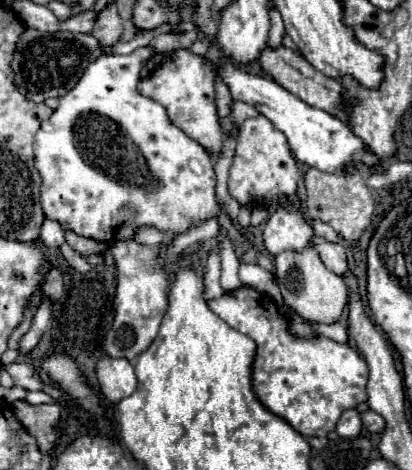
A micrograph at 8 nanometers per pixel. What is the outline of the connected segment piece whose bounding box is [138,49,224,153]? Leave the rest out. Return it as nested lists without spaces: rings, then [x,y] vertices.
[[[188,49],[174,51],[174,57],[162,65],[162,69],[152,71],[148,77],[140,81],[138,91],[144,97],[158,101],[166,107],[168,117],[176,127],[196,139],[204,149],[218,153],[224,143],[224,131],[220,127],[220,117],[216,109],[216,91],[214,91],[214,73],[210,63],[200,57],[192,55]]]

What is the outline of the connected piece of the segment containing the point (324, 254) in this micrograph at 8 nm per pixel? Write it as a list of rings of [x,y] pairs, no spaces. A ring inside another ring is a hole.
[[[314,235],[310,239],[310,245],[316,249],[316,253],[320,255],[322,263],[336,275],[344,275],[348,271],[348,263],[346,263],[346,249],[340,243],[330,243],[318,235]]]

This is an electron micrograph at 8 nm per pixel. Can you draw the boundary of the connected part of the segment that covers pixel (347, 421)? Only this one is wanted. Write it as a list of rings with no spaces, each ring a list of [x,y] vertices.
[[[343,413],[336,425],[336,433],[344,439],[352,439],[356,435],[360,435],[362,423],[360,423],[360,415],[358,413]]]

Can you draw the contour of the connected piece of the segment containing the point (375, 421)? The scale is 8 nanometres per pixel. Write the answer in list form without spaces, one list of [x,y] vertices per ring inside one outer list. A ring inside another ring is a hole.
[[[366,411],[366,413],[362,413],[362,423],[366,425],[366,429],[370,431],[370,433],[380,433],[382,429],[384,429],[384,419],[376,413],[376,411]]]

